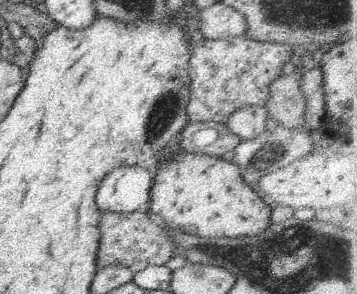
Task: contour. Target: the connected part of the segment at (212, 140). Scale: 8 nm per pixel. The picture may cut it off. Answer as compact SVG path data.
M189 123L181 134L180 148L190 154L206 154L214 158L232 151L239 139L223 124Z

